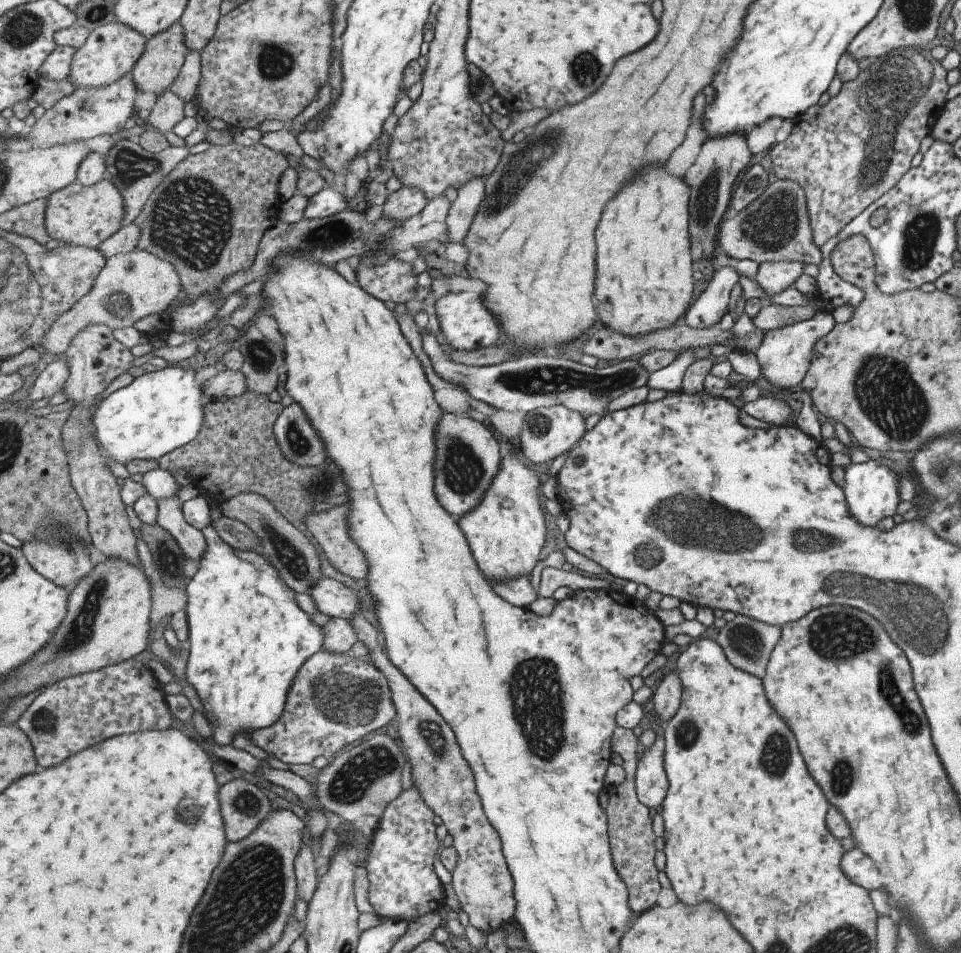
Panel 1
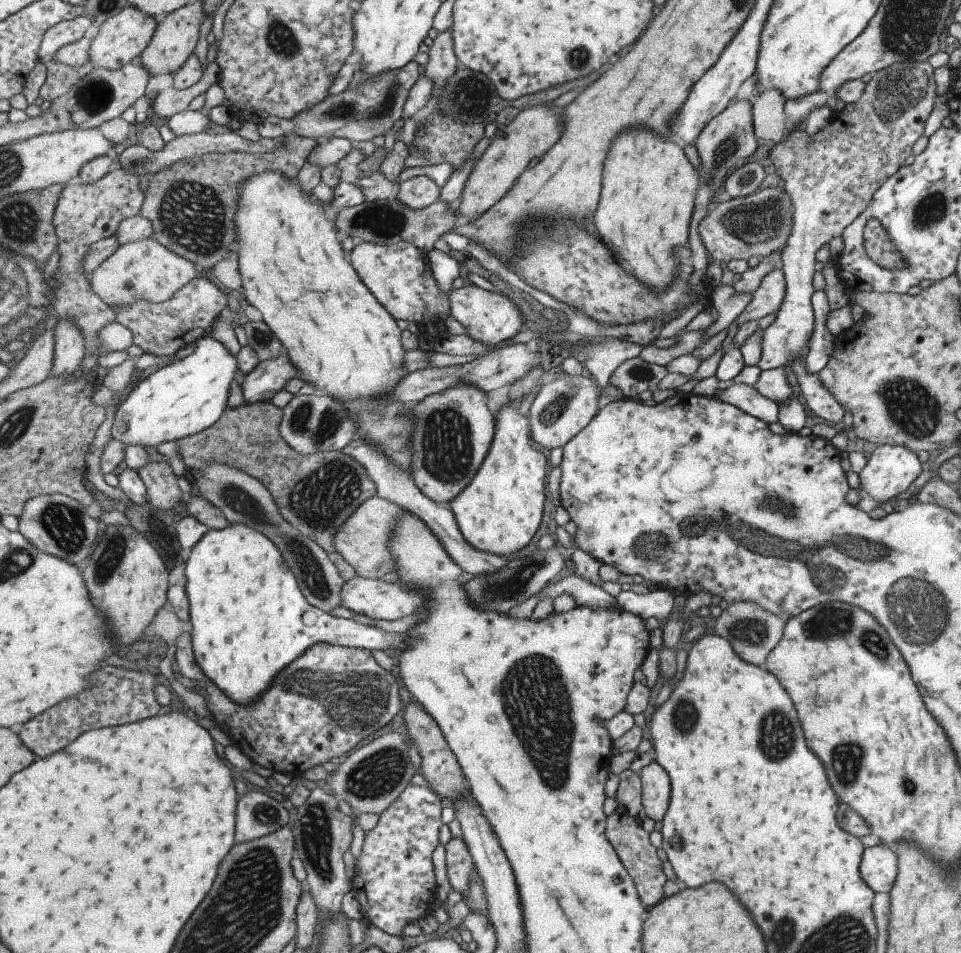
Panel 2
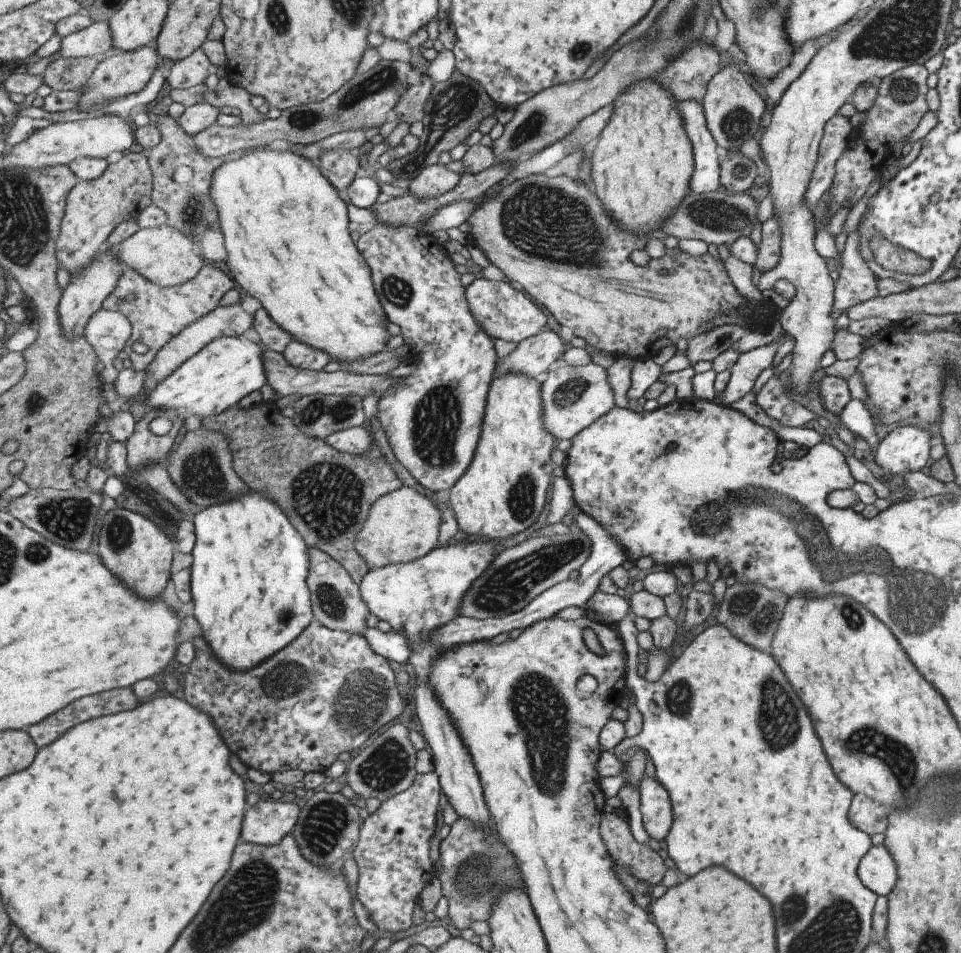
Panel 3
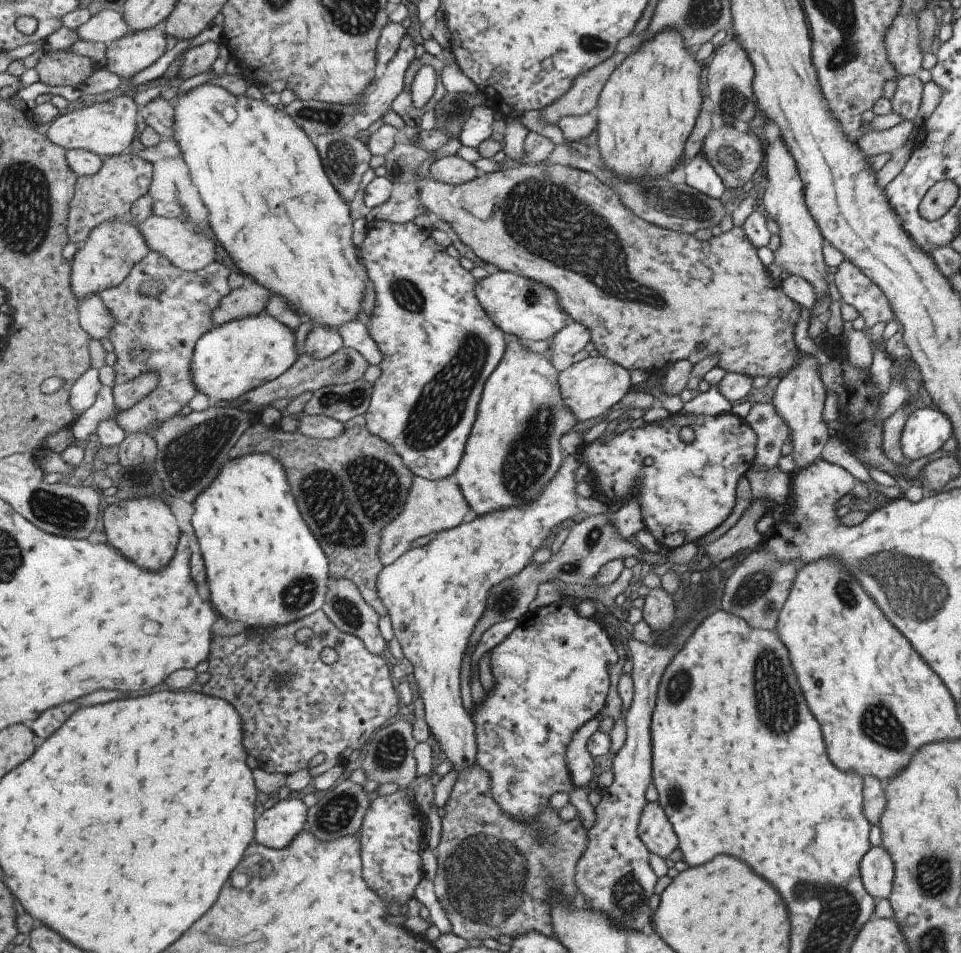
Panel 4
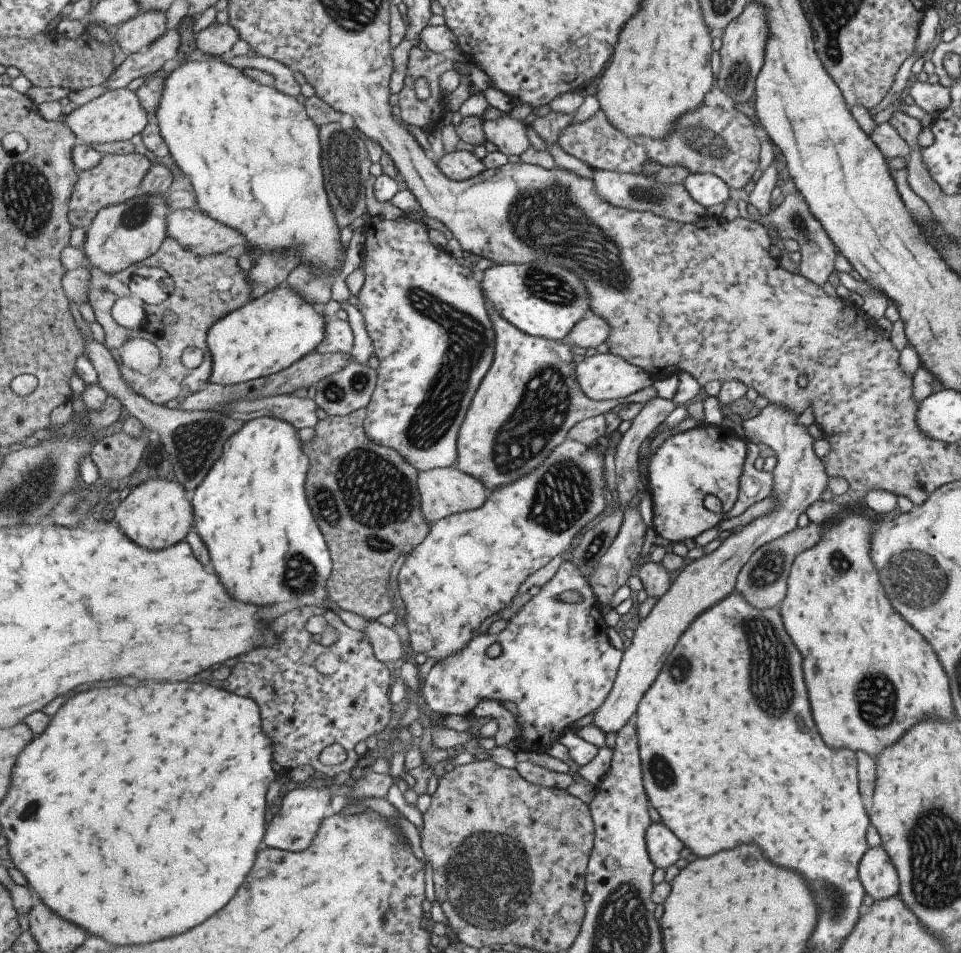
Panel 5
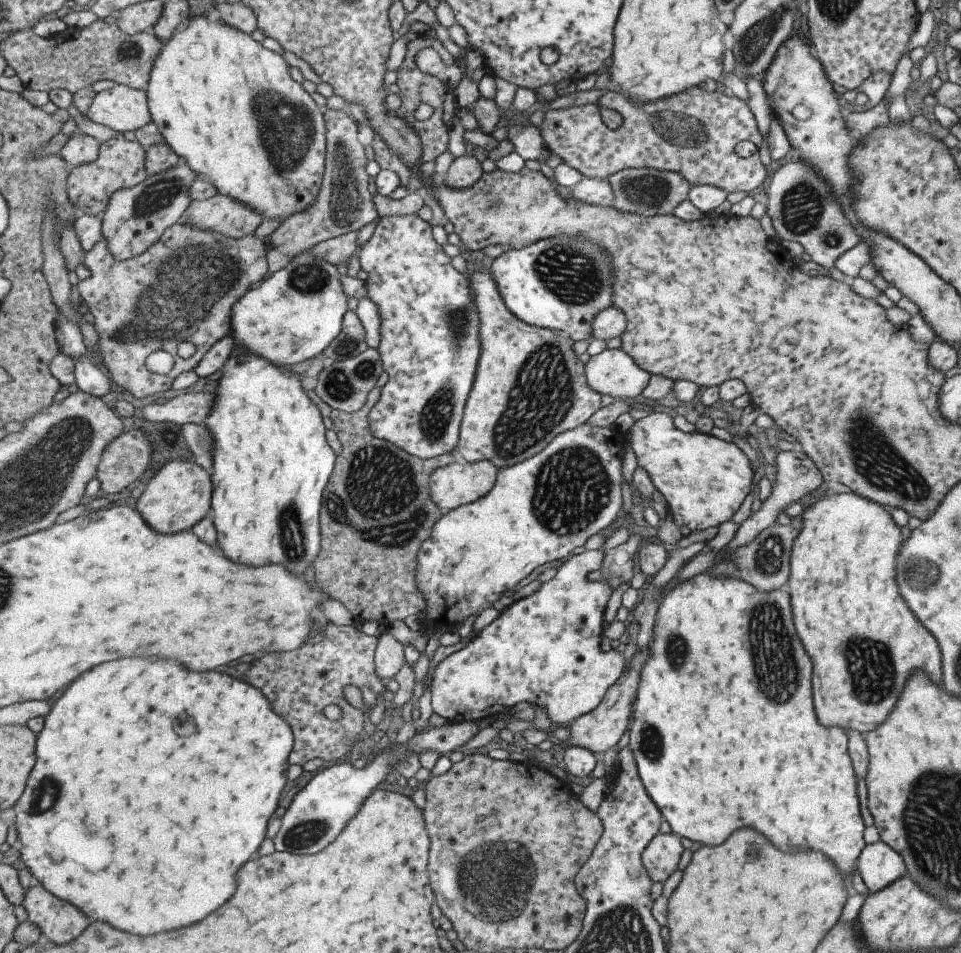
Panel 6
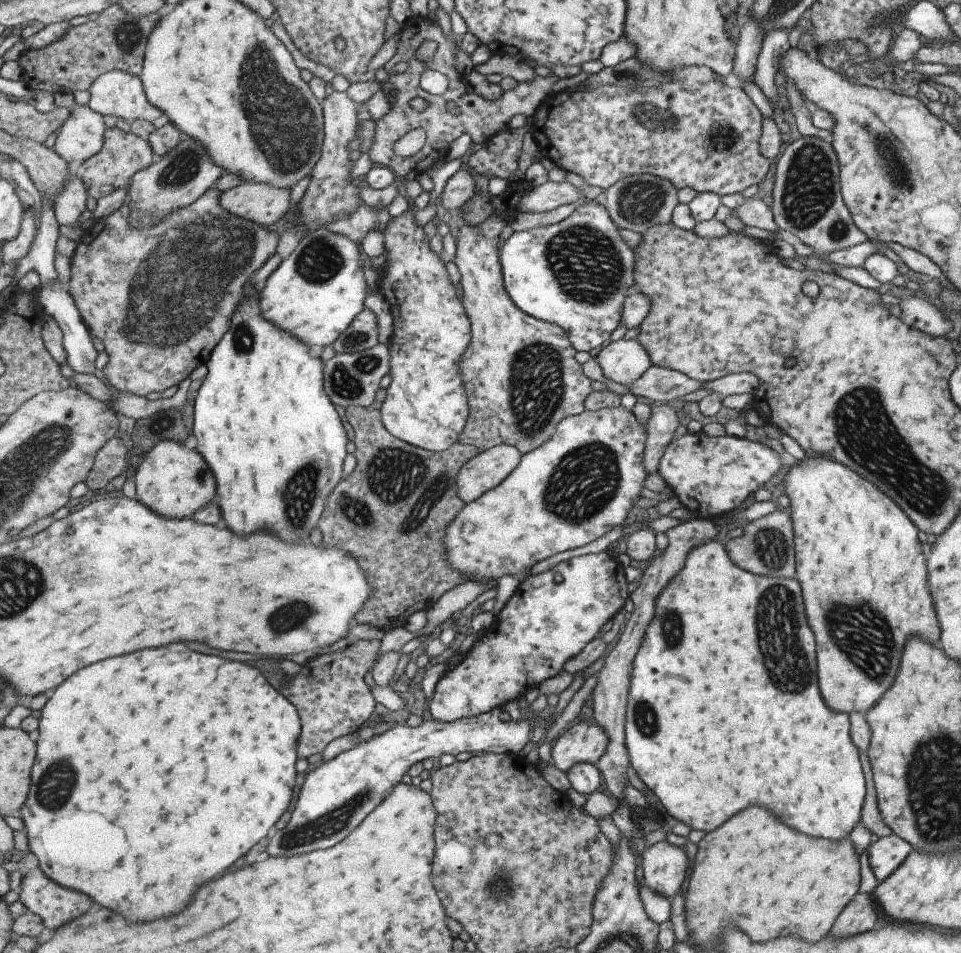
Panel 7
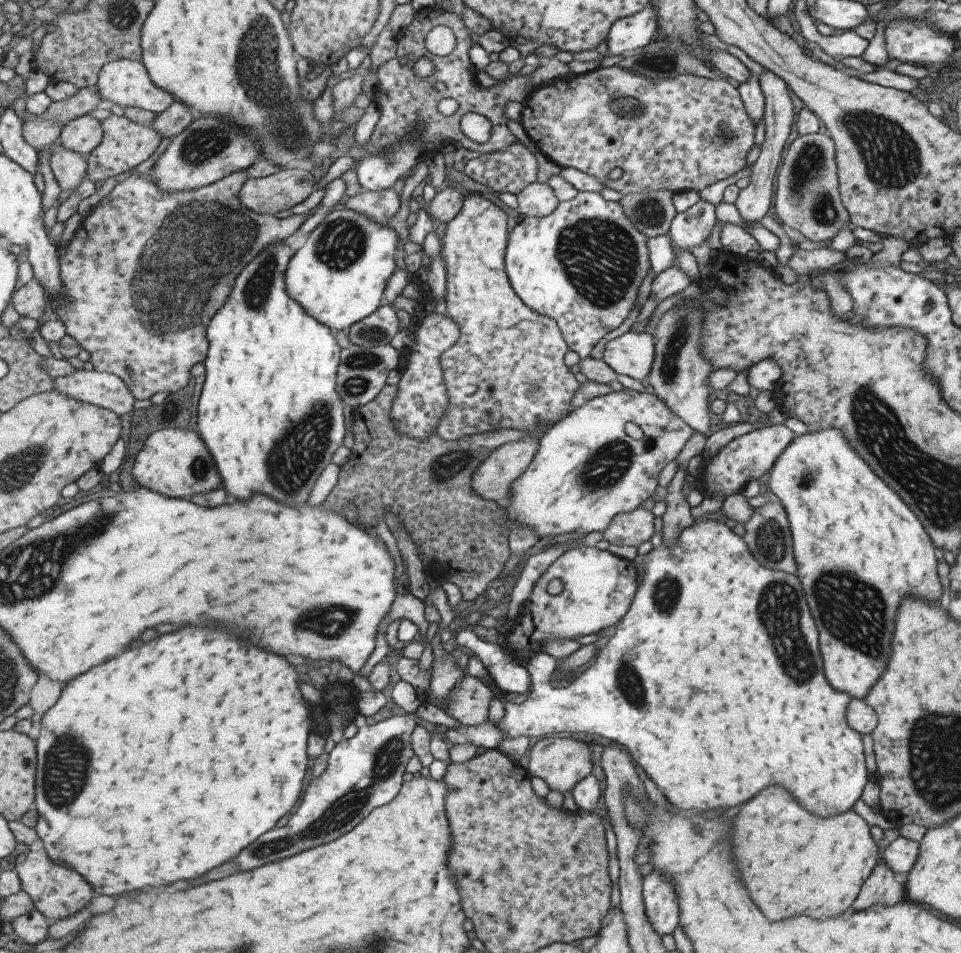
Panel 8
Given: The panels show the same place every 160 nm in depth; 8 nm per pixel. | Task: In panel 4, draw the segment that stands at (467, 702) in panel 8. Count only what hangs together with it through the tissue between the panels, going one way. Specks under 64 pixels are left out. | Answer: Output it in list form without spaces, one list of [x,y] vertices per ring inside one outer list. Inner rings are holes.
[[[557,600],[545,606],[536,606],[523,617],[517,628],[506,637],[506,639],[494,649],[492,649],[491,656],[491,674],[494,677],[496,685],[485,692],[485,700],[480,704],[474,704],[474,711],[472,712],[472,721],[476,724],[476,732],[478,739],[478,764],[482,769],[485,769],[492,777],[492,795],[500,804],[500,807],[505,813],[512,817],[516,817],[518,821],[535,821],[540,812],[548,805],[549,797],[554,792],[571,792],[574,784],[570,779],[569,771],[567,770],[567,761],[564,759],[565,751],[573,733],[589,719],[592,719],[599,713],[603,704],[605,704],[605,696],[609,692],[609,676],[607,675],[607,668],[611,664],[617,662],[617,652],[613,647],[611,638],[603,630],[602,626],[597,620],[591,617],[578,616],[575,607],[569,603]]]

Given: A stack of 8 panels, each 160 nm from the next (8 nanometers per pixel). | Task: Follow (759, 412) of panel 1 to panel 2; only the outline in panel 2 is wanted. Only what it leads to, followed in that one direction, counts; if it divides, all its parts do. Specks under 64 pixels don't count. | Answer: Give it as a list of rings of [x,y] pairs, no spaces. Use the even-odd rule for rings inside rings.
[[[730,383],[722,386],[722,390],[719,389],[719,391],[720,394],[715,395],[715,398],[723,401],[724,403],[736,406],[740,411],[745,412],[745,414],[758,418],[767,425],[771,422],[777,421],[778,408],[775,402],[761,396],[761,393],[758,393],[754,388],[744,384]]]

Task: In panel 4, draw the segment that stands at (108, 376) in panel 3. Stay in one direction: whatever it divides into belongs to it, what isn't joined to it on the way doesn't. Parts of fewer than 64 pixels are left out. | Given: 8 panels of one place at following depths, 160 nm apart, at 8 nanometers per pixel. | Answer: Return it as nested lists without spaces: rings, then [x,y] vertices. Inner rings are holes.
[[[99,294],[91,295],[79,301],[80,323],[92,338],[110,338],[111,331],[116,325],[116,318],[103,302]]]

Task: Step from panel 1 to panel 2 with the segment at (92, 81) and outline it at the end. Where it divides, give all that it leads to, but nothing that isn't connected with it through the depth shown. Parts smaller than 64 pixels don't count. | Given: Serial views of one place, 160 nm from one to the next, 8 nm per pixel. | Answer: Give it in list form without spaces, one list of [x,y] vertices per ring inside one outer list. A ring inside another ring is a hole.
[[[135,5],[125,7],[123,12],[106,20],[100,26],[90,46],[90,61],[96,66],[95,69],[118,71],[131,64],[136,58],[141,57],[149,44],[152,43],[158,24],[155,17],[141,12]]]

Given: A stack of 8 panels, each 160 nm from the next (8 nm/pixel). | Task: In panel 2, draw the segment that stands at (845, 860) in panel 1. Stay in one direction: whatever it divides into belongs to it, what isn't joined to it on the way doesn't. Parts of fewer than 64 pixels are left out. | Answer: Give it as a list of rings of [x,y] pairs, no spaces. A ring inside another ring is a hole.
[[[881,844],[864,848],[858,873],[861,880],[874,892],[885,894],[891,890],[896,877],[896,855]]]

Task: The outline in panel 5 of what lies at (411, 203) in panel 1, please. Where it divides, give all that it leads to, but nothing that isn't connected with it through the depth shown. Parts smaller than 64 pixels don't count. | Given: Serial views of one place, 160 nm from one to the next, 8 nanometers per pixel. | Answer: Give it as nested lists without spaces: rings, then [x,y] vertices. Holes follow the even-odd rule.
[[[463,149],[447,153],[439,160],[437,166],[444,172],[445,176],[454,181],[472,179],[486,170],[481,158],[477,158],[474,153]]]

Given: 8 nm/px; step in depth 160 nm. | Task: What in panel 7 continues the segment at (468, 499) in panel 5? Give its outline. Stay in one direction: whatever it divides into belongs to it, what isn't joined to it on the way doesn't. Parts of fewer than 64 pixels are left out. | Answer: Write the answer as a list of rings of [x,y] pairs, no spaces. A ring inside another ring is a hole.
[[[513,444],[479,452],[465,463],[456,477],[458,496],[465,503],[481,499],[481,496],[504,483],[520,467],[524,456],[525,452]]]

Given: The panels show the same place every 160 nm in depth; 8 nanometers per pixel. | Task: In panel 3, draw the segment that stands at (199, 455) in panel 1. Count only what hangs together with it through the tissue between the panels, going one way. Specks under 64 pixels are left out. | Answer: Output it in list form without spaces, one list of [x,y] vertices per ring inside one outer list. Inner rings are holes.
[[[261,401],[248,409],[229,408],[223,414],[202,418],[200,427],[224,433],[229,438],[231,452],[234,453],[234,468],[247,486],[260,493],[269,492],[269,499],[277,500],[277,504],[288,514],[289,520],[299,530],[308,546],[331,555],[348,569],[354,581],[361,584],[370,568],[368,562],[357,552],[357,535],[364,527],[376,500],[399,490],[404,486],[404,481],[400,479],[395,468],[384,459],[384,453],[368,422],[363,427],[370,432],[374,448],[367,455],[354,455],[333,448],[323,439],[304,435],[291,417],[282,417],[283,414],[280,414],[279,410],[275,412],[267,408],[273,408],[273,404]],[[285,442],[289,444],[285,446]],[[297,444],[301,448],[300,472],[297,471]],[[267,464],[269,484],[275,486],[265,488]]]

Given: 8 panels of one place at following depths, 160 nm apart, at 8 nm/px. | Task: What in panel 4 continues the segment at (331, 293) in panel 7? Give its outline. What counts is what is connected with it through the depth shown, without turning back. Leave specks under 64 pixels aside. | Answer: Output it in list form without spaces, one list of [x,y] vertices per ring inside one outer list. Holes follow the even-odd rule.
[[[267,312],[219,325],[196,344],[192,377],[211,403],[231,405],[249,391],[284,375],[295,361],[295,334]]]

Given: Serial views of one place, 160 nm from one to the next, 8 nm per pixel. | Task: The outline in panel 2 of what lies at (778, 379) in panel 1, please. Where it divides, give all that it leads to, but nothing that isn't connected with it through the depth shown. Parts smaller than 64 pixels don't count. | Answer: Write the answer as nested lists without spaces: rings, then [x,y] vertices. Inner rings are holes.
[[[903,61],[900,63],[893,63],[888,67],[882,68],[877,72],[872,73],[870,80],[864,84],[864,91],[861,93],[861,96],[853,102],[853,104],[844,104],[843,108],[839,111],[832,111],[832,115],[828,120],[827,124],[823,126],[817,133],[813,135],[805,135],[804,132],[800,134],[794,134],[792,137],[789,137],[787,140],[783,139],[780,143],[775,143],[769,152],[769,157],[772,164],[777,170],[777,174],[781,180],[780,186],[786,191],[788,197],[790,198],[792,206],[792,224],[790,228],[790,235],[787,237],[786,245],[782,248],[780,252],[781,259],[781,272],[784,276],[785,283],[785,292],[783,300],[781,301],[780,307],[776,310],[776,316],[773,322],[770,322],[767,325],[767,328],[762,330],[761,337],[761,354],[756,364],[761,371],[767,369],[776,369],[784,368],[786,365],[789,366],[790,362],[793,359],[801,359],[801,350],[808,347],[808,342],[810,336],[812,335],[812,330],[814,329],[814,314],[812,311],[812,306],[810,305],[810,296],[813,294],[813,287],[811,287],[811,277],[815,270],[815,252],[821,248],[824,244],[827,244],[831,238],[839,237],[841,231],[851,224],[859,214],[865,210],[867,203],[875,190],[877,190],[894,172],[901,169],[905,158],[911,154],[911,146],[917,138],[919,138],[923,132],[923,125],[935,100],[935,82],[933,81],[933,70],[932,66],[927,64],[927,61]]]

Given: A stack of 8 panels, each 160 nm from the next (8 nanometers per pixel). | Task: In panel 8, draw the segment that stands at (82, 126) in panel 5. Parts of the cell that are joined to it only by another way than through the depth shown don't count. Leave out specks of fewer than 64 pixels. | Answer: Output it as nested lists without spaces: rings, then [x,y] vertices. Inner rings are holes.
[[[121,59],[110,62],[100,72],[97,84],[98,93],[102,100],[109,100],[112,104],[118,104],[121,108],[137,107],[151,111],[157,116],[165,112],[176,103],[173,94],[165,92],[153,82],[143,62]]]

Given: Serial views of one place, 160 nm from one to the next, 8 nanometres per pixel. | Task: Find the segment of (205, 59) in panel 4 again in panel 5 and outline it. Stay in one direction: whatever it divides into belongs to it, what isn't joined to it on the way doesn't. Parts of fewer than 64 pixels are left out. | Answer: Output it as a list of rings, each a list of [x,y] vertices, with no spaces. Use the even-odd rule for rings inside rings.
[[[214,22],[195,35],[195,44],[205,55],[228,56],[239,39],[239,33],[231,25]]]

